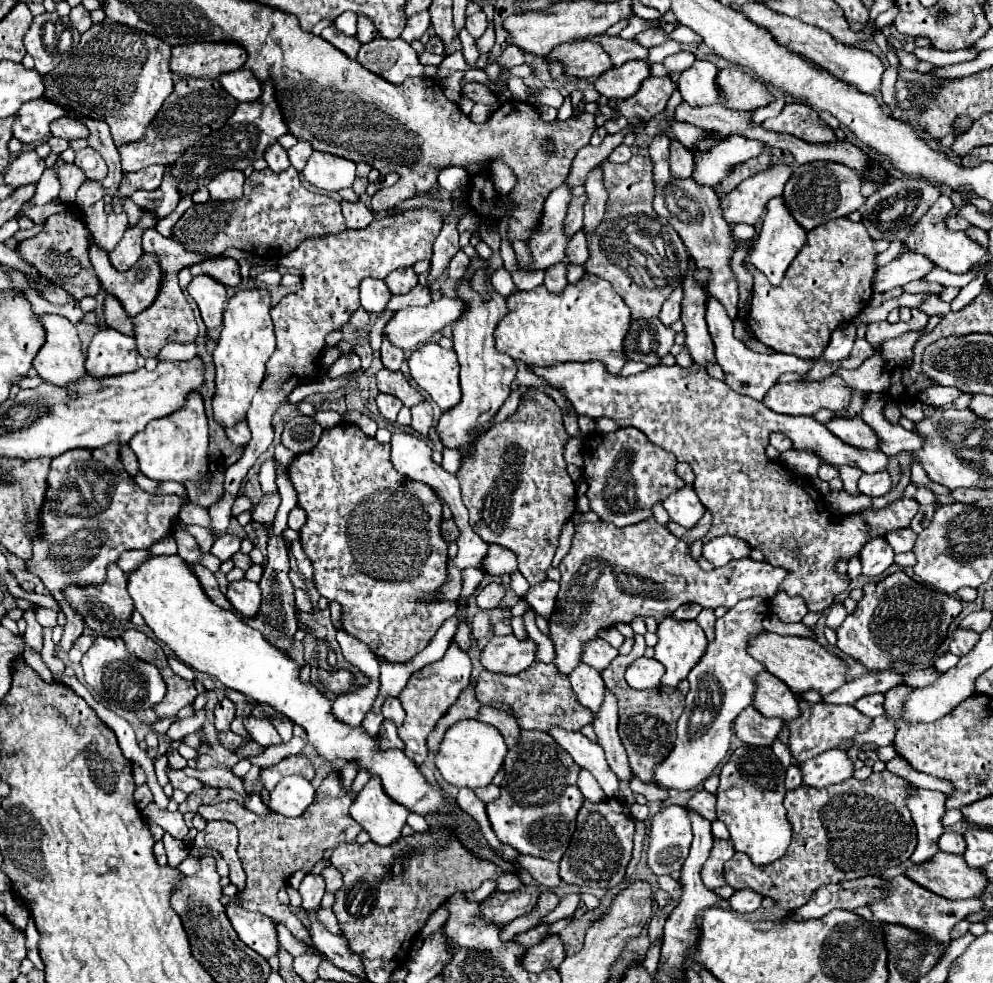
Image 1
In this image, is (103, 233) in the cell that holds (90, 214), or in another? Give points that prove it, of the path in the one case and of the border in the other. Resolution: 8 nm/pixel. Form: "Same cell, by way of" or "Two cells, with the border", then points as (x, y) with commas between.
Same cell, by way of (98, 224)

